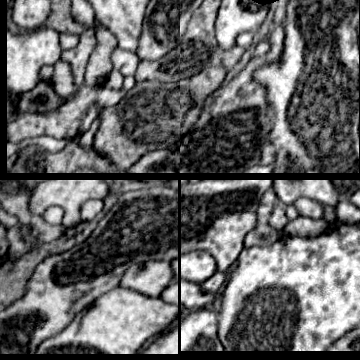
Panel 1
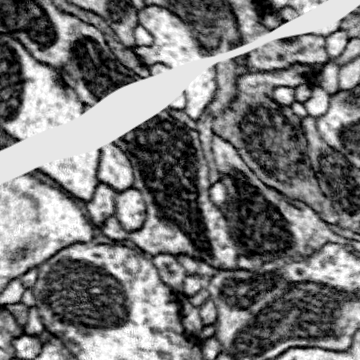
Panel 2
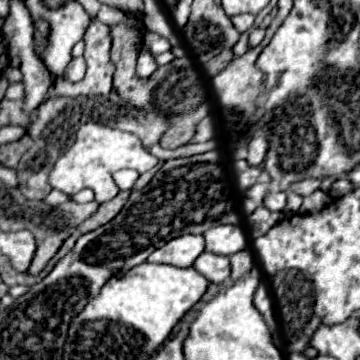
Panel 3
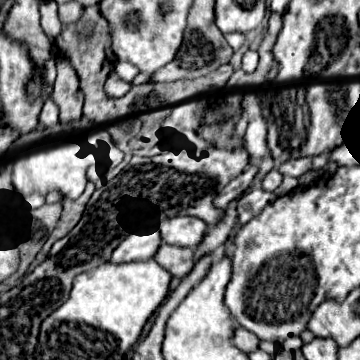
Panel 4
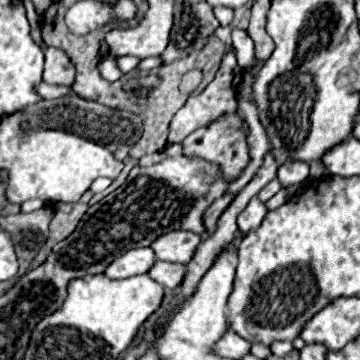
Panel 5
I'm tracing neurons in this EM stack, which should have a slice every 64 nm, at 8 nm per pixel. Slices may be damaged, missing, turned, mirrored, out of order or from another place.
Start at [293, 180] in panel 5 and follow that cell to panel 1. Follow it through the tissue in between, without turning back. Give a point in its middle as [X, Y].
[314, 210]

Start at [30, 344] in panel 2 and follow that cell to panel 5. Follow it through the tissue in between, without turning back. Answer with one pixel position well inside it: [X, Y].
[313, 359]

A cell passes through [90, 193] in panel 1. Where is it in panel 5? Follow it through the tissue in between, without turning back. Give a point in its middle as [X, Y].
[54, 166]

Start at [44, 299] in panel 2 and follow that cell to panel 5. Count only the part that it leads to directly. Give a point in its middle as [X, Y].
[327, 243]

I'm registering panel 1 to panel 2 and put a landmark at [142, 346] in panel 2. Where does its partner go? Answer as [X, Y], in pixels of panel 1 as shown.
[321, 276]

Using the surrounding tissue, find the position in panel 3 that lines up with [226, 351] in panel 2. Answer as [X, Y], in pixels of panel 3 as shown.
[358, 174]

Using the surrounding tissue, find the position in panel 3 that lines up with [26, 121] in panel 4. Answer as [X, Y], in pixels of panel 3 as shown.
[52, 78]

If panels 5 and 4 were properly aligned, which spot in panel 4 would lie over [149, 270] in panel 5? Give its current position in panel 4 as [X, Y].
[147, 252]

